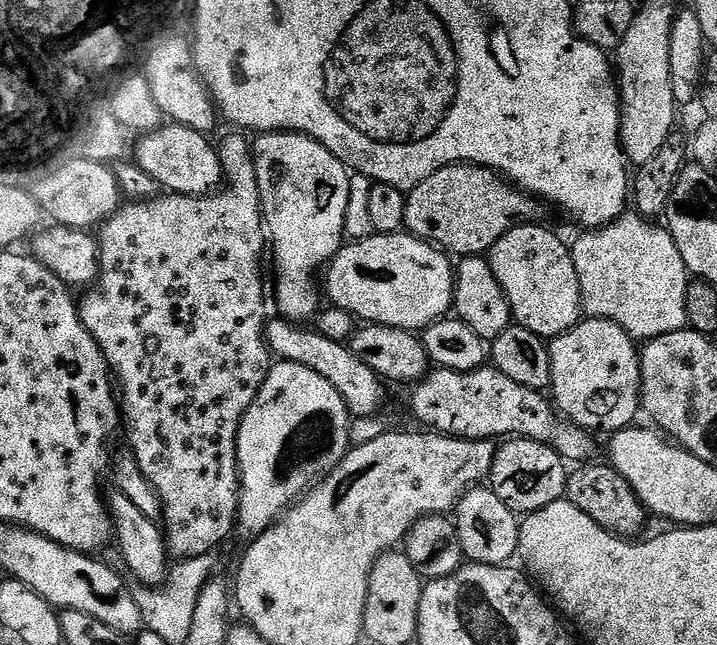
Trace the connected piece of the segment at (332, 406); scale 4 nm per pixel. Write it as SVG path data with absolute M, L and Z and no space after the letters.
M280 362L269 367L254 402L236 431L240 481L238 532L255 538L329 476L350 451L350 413L340 395L312 368Z

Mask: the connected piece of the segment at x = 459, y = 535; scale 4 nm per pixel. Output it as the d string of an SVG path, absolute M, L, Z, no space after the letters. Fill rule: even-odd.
M476 486L465 492L454 509L456 541L465 557L473 564L507 565L511 556L515 557L520 544L520 525L517 513L511 512L492 493L491 487Z

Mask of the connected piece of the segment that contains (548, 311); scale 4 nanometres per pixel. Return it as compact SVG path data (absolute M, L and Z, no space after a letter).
M532 224L513 226L486 256L498 286L504 288L513 321L541 338L555 338L569 332L582 319L580 283L572 253L552 232Z

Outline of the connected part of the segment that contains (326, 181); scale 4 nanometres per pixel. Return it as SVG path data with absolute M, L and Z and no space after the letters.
M278 132L261 135L257 140L260 141L254 144L256 181L260 187L262 220L270 241L270 252L272 248L272 256L276 259L276 308L280 311L277 313L289 322L308 322L318 312L312 274L316 268L327 265L346 240L344 222L350 176L345 165L331 156L327 148L308 137L291 132Z

